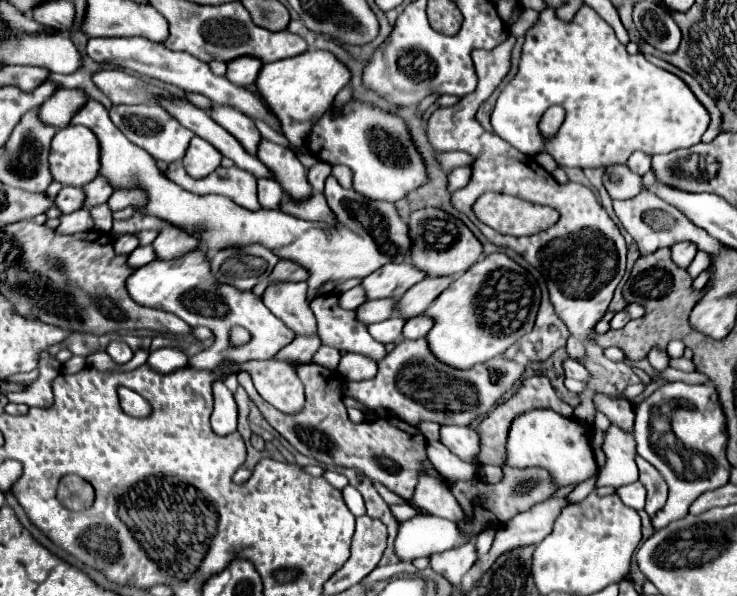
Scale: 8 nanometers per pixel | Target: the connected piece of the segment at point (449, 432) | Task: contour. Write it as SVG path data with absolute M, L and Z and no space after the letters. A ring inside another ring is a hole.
M442 426L440 442L460 460L474 460L478 454L478 436L470 426Z

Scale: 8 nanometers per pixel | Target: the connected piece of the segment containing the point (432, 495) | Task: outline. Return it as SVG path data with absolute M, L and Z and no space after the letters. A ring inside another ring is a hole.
M426 472L420 474L414 496L410 500L412 504L416 504L418 508L430 512L430 514L438 514L444 516L452 522L460 522L464 518L462 506L458 504L458 500L454 498L450 484L444 480L438 480Z

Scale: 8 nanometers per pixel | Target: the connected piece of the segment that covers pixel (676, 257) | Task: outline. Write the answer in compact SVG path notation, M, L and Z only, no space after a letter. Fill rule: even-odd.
M680 242L680 244L674 244L672 246L672 262L678 266L678 268L686 268L692 258L696 256L696 246L694 244L688 244L688 242Z

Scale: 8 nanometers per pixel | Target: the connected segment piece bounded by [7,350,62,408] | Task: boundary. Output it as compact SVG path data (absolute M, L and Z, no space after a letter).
M44 350L40 354L38 364L40 376L38 376L38 380L34 380L24 392L7 394L9 402L23 403L26 406L38 406L38 408L52 406L54 404L54 398L52 398L50 384L60 374L60 368L62 368L62 364L56 358L54 358L54 361L51 361L51 355L48 354L48 351Z

